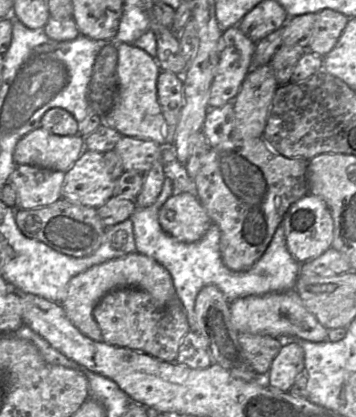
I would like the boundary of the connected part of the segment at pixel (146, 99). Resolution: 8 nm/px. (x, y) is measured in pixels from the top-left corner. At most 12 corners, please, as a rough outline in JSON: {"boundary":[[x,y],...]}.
{"boundary":[[117,44],[117,96],[102,124],[165,145],[156,58]]}

